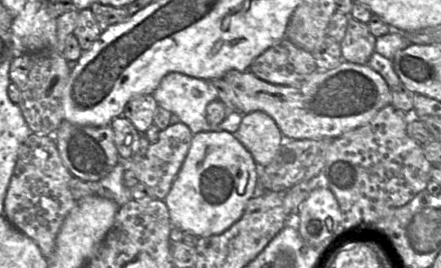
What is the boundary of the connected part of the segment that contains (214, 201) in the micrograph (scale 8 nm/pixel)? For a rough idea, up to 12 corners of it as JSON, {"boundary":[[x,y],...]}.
{"boundary":[[194,134],[164,199],[172,226],[225,232],[259,192],[235,134]]}

